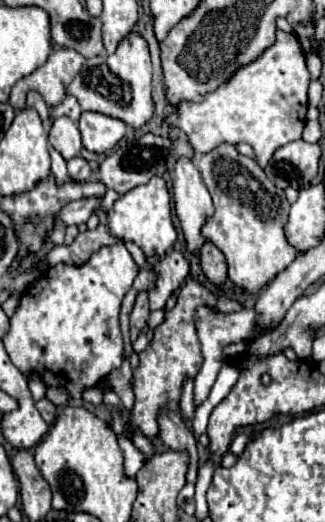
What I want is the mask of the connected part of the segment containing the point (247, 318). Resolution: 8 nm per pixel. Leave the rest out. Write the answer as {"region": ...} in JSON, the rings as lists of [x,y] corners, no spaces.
{"region":[[[198,306],[194,318],[196,318],[196,332],[198,332],[200,346],[202,346],[202,358],[204,358],[202,368],[194,378],[194,404],[198,406],[208,398],[208,394],[216,382],[216,376],[222,366],[222,348],[230,342],[238,342],[238,340],[246,340],[246,338],[252,340],[256,334],[254,334],[254,310],[240,310],[240,312],[224,314],[214,308],[208,308],[208,306]]]}

